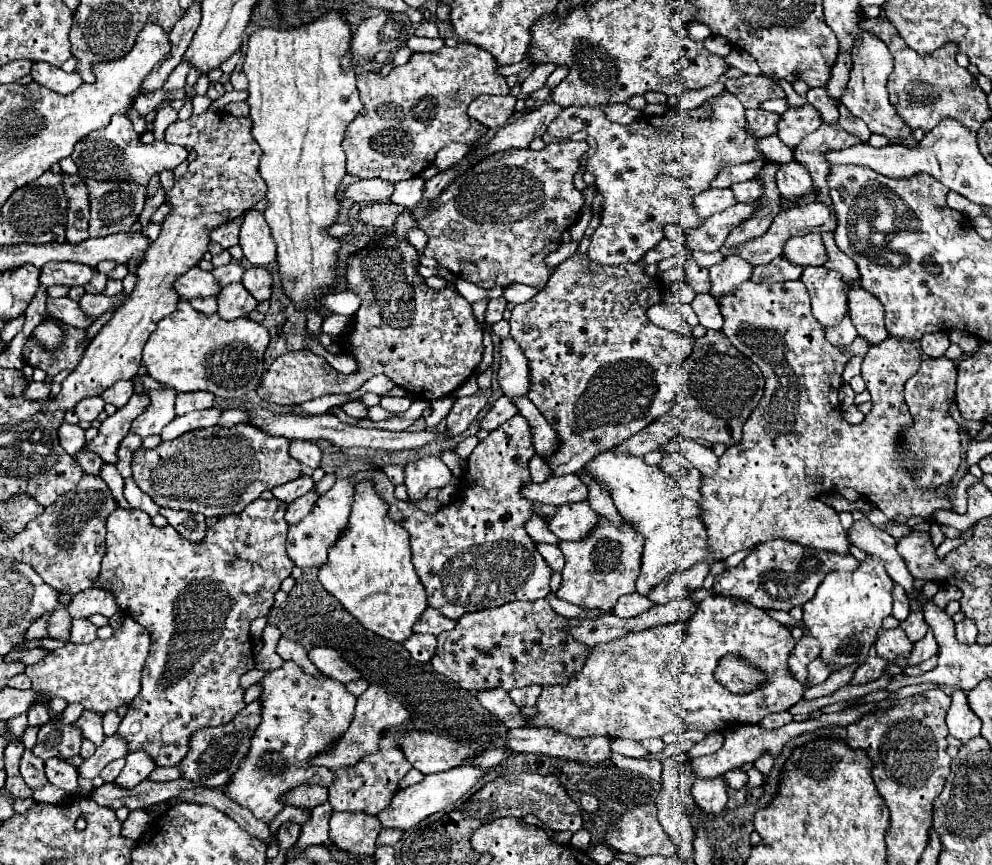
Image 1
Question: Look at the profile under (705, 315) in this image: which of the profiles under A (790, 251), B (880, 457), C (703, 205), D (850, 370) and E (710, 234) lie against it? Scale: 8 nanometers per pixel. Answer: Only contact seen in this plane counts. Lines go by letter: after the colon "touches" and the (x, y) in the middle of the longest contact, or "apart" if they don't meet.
A: apart
B: touches (721, 315)
C: apart
D: apart
E: apart

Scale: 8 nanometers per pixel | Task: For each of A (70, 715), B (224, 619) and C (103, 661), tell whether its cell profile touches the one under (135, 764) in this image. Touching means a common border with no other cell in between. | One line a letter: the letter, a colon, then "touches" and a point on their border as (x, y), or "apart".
A: apart
B: touches (145, 752)
C: apart

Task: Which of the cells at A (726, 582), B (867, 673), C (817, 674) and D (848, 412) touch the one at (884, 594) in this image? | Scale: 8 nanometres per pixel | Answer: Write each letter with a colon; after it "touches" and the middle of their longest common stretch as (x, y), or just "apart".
A: touches (824, 578)
B: touches (866, 657)
C: touches (825, 664)
D: apart

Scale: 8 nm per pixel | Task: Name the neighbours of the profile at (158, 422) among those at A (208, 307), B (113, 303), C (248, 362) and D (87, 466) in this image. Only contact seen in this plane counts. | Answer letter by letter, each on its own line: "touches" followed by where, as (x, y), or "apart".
A: apart
B: apart
C: touches (172, 388)
D: apart

